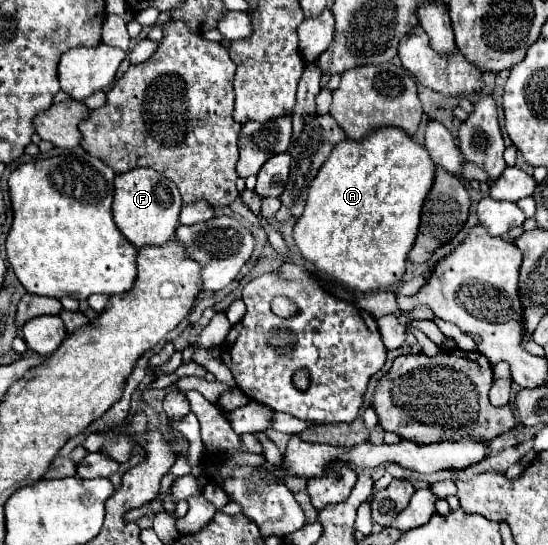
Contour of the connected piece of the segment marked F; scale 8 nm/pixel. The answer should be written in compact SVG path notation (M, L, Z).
M142 167L142 169L132 169L128 173L116 175L114 187L116 187L114 203L112 203L114 223L136 249L142 249L148 245L164 245L166 241L170 241L170 237L174 237L178 215L182 209L182 199L172 181L168 181L154 169Z

